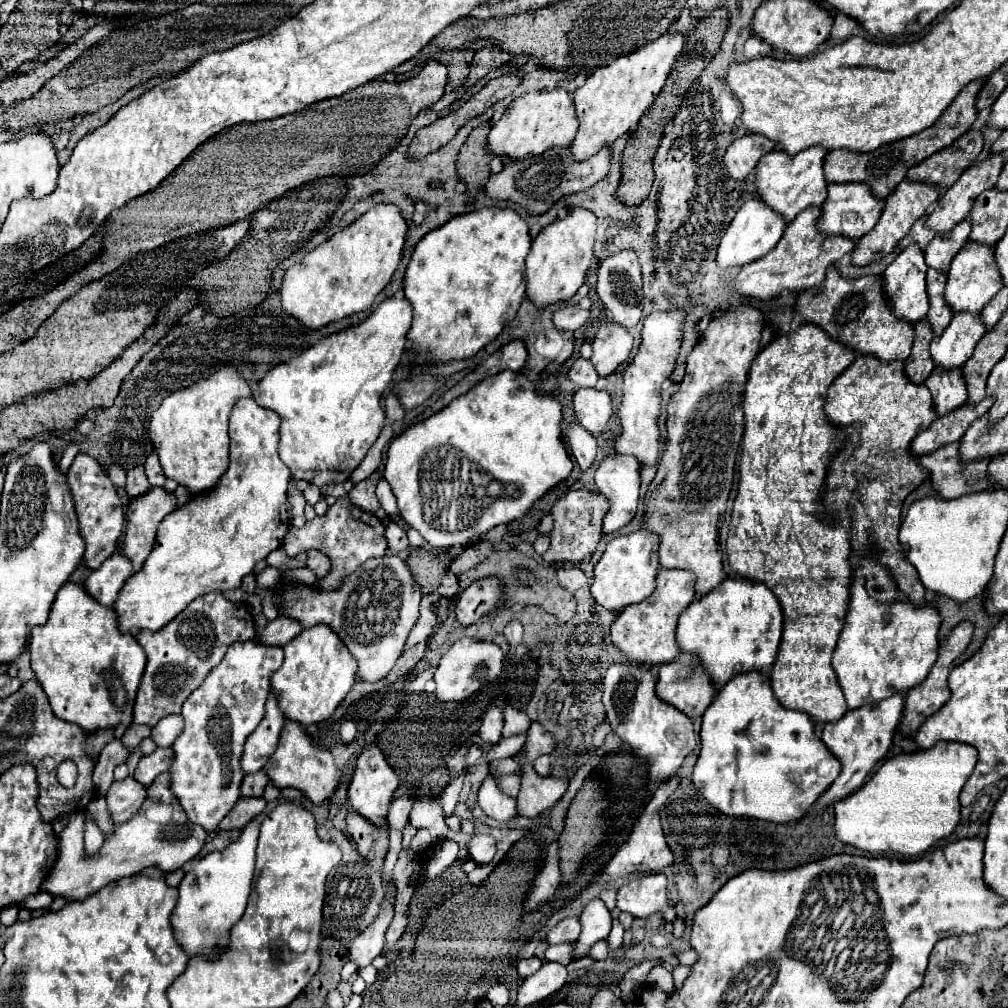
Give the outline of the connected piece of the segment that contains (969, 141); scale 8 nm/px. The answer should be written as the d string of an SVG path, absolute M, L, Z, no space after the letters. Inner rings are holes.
M968 130L952 146L946 146L944 150L932 154L924 162L908 170L908 178L938 184L942 190L946 190L962 176L962 172L968 166L972 166L982 148L984 148L982 132Z

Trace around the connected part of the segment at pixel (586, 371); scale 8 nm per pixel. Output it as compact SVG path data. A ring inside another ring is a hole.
M578 358L572 366L572 370L568 372L568 378L576 384L576 386L582 386L582 388L594 388L596 382L598 382L598 374L592 366L590 360L584 360L584 358Z

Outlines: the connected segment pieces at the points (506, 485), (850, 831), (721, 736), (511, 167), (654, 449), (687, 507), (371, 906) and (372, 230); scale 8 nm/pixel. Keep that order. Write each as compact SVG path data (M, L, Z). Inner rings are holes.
M504 370L478 382L468 394L452 400L444 410L396 436L388 448L384 480L390 484L402 520L418 530L432 548L452 548L476 542L498 524L520 520L548 490L572 472L572 460L562 442L562 404L544 394L524 374Z
M936 742L936 746L932 746L928 750L898 754L898 756L886 760L864 786L860 786L856 792L846 796L844 800L836 802L836 806L834 806L836 838L846 844L852 844L860 850L872 852L872 854L898 854L898 856L906 856L906 858L924 854L934 844L948 838L952 834L952 830L956 828L956 824L960 820L958 794L974 770L976 758L978 758L976 748L972 748L968 744Z
M758 670L738 674L718 690L714 702L704 712L700 738L702 750L694 768L694 786L716 810L728 816L746 816L776 824L798 822L842 770L834 754L826 750L826 744L816 736L810 716L784 708L778 698L774 698L770 680Z
M610 146L602 148L596 158L588 158L584 162L574 162L570 156L570 148L552 148L540 156L532 156L526 160L516 160L504 166L502 172L492 174L484 186L484 192L492 200L508 200L522 206L530 216L540 216L548 212L552 204L556 204L562 196L582 192L594 186L600 178L608 174L610 168Z
M678 308L666 312L654 312L644 320L642 342L638 354L624 370L624 398L618 410L618 420L624 428L622 436L616 440L618 454L632 454L642 464L656 464L660 452L660 402L662 402L662 382L674 372L676 358L680 352L684 336L684 318L686 314Z
M736 306L736 308L730 308L726 312L720 312L718 316L712 318L706 334L700 338L700 342L694 346L694 350L688 354L688 360L686 360L686 376L680 384L680 392L676 392L672 398L670 398L670 404L668 404L668 438L666 438L666 448L660 456L660 462L658 462L658 472L662 476L662 480L656 484L650 486L650 490L646 492L646 528L656 532L660 536L660 548L658 548L658 554L660 554L660 566L662 568L686 568L686 570L692 570L698 578L696 582L696 594L702 596L702 594L708 594L710 590L714 590L724 578L724 568L722 568L722 552L718 548L718 520L720 520L720 514L726 512L726 500L728 500L728 494L730 494L730 488L732 488L732 480L734 480L734 466L736 466L736 456L738 456L738 448L740 448L740 442L742 442L742 434L744 434L744 410L742 410L742 400L744 400L744 386L746 386L746 378L748 378L748 370L750 370L750 364L754 360L754 356L758 354L758 348L760 348L760 340L762 338L762 331L766 326L766 319L760 310L752 308L752 306Z
M318 826L318 836L324 842L334 842L336 846L342 848L342 862L330 872L326 880L326 900L324 900L324 924L322 924L322 938L334 938L342 940L346 944L352 944L352 940L358 936L360 930L364 930L380 912L380 902L384 900L384 886L380 872L372 868L368 860L364 860L352 842L336 828L326 828Z
M378 204L362 214L284 272L280 286L284 312L306 328L318 330L354 312L370 310L376 294L388 286L398 268L406 230L406 220L392 204Z

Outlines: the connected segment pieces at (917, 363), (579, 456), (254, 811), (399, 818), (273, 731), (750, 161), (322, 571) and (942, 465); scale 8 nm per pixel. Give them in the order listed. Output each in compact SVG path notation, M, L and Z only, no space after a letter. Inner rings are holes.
M928 318L916 322L914 330L916 330L916 338L914 338L912 354L906 360L906 374L912 382L922 384L928 378L928 374L934 370L934 362L930 356L930 342L934 334L932 334L932 326L928 326Z
M574 422L572 426L568 426L566 442L568 442L578 466L582 470L588 470L596 458L596 438L592 434L588 434L588 430L584 430L578 422Z
M252 796L252 798L240 798L236 802L234 810L220 822L220 830L234 830L234 828L244 828L250 820L254 820L262 810L266 808L266 800L262 796Z
M401 796L393 799L390 812L388 812L388 828L390 830L400 830L401 832L409 823L409 815L414 800L410 796Z
M270 694L266 702L264 720L258 724L258 728L248 736L244 744L244 756L242 756L244 772L250 774L264 768L264 764L268 762L268 758L274 754L278 746L282 726L284 726L284 714L276 704L276 696Z
M746 134L738 140L732 142L732 146L728 148L726 156L724 156L724 166L730 172L732 178L742 180L746 178L758 164L758 160L772 152L776 148L776 142L764 138L762 134Z
M308 550L308 568L318 576L324 578L330 572L330 560L320 550Z
M950 442L920 458L920 464L932 472L934 488L942 498L960 498L964 494L992 488L988 478L988 458L976 462L960 460L960 442Z

